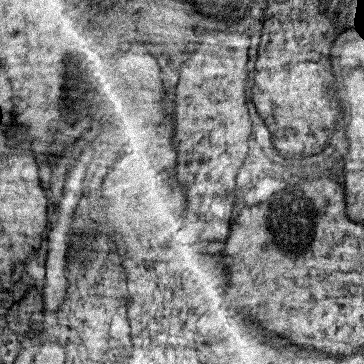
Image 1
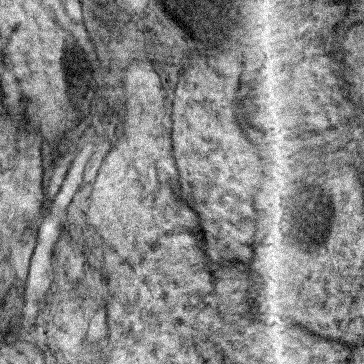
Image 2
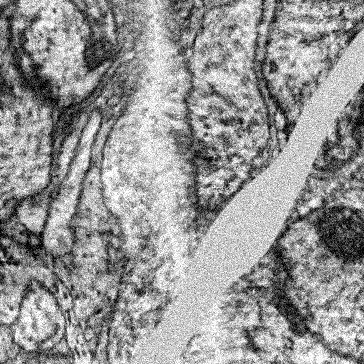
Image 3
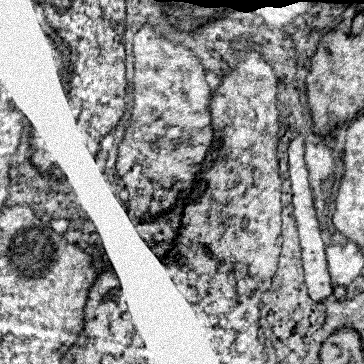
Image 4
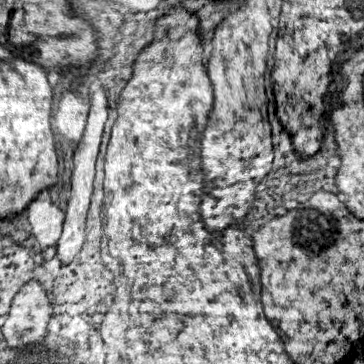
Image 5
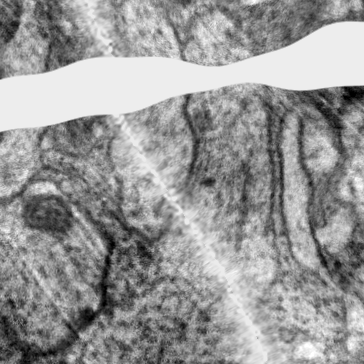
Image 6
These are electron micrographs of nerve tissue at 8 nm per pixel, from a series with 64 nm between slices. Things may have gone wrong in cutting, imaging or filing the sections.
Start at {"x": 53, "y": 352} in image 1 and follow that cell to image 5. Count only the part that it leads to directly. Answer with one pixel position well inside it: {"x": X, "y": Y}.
{"x": 27, "y": 321}

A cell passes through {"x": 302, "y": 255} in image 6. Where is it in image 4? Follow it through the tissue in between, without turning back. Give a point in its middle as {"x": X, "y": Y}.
{"x": 316, "y": 279}

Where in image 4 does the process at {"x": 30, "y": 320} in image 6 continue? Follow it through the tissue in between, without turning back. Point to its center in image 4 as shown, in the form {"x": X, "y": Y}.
{"x": 17, "y": 297}

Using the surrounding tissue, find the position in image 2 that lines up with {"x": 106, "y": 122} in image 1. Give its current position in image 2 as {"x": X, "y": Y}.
{"x": 103, "y": 116}

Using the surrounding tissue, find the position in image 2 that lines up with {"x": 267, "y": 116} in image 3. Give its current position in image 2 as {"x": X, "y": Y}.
{"x": 248, "y": 144}

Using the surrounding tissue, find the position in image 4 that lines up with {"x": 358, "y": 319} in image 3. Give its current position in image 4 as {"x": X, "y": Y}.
{"x": 16, "y": 343}

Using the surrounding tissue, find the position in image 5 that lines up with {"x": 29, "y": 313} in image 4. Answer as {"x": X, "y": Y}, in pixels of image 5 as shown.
{"x": 314, "y": 305}

